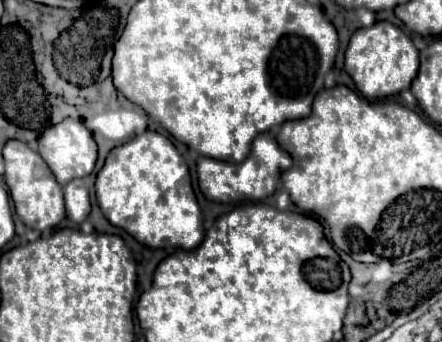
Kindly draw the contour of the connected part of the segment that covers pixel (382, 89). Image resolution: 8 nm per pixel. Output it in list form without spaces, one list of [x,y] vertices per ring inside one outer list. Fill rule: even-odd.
[[[378,21],[370,29],[362,27],[350,37],[344,69],[366,99],[384,99],[412,85],[418,73],[418,49],[400,27],[390,21]]]

